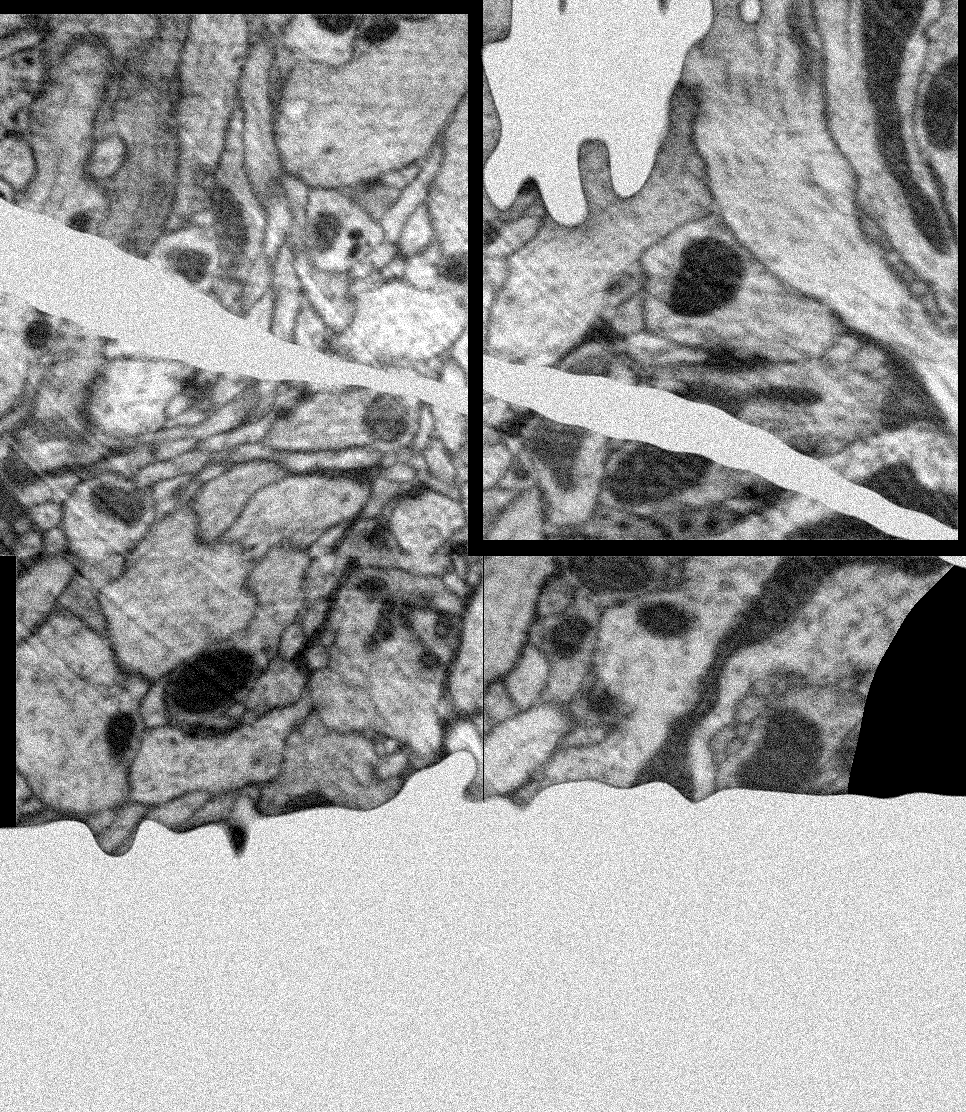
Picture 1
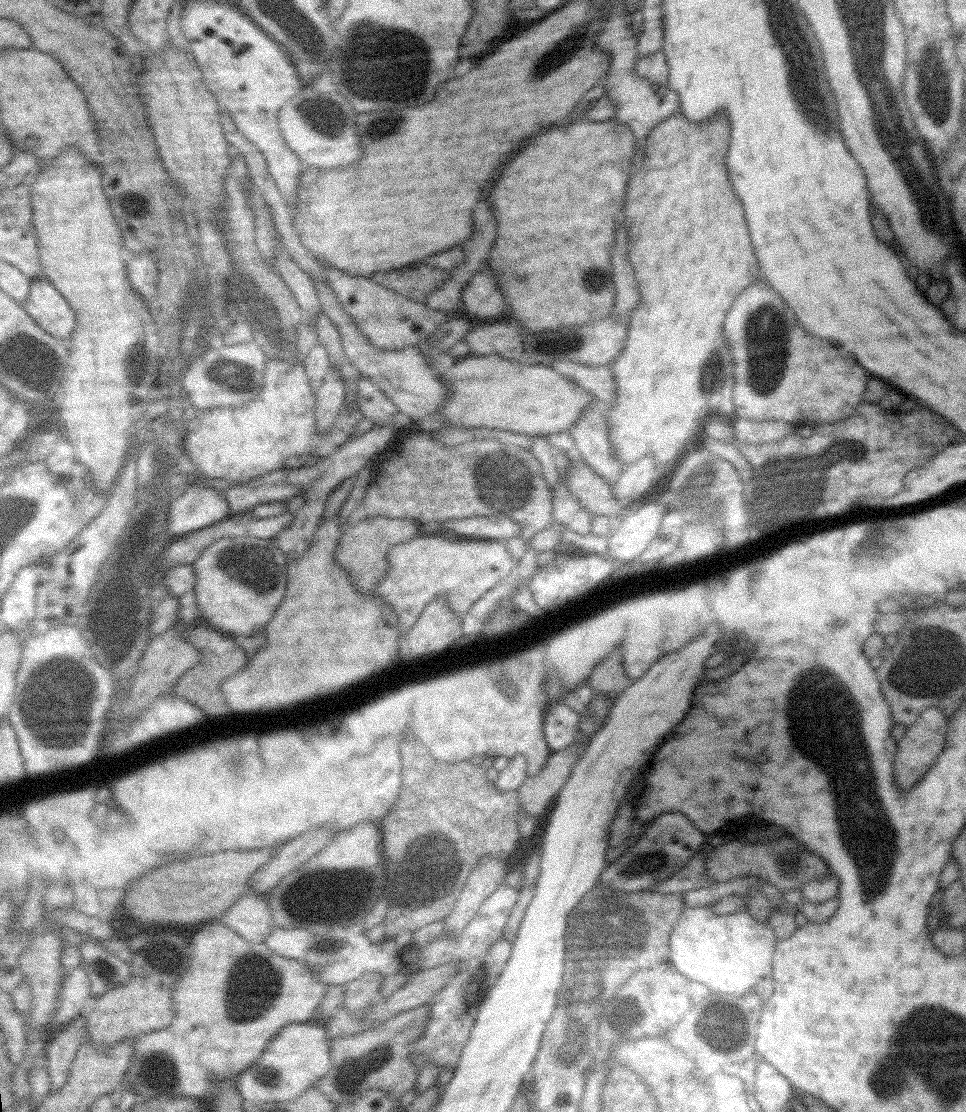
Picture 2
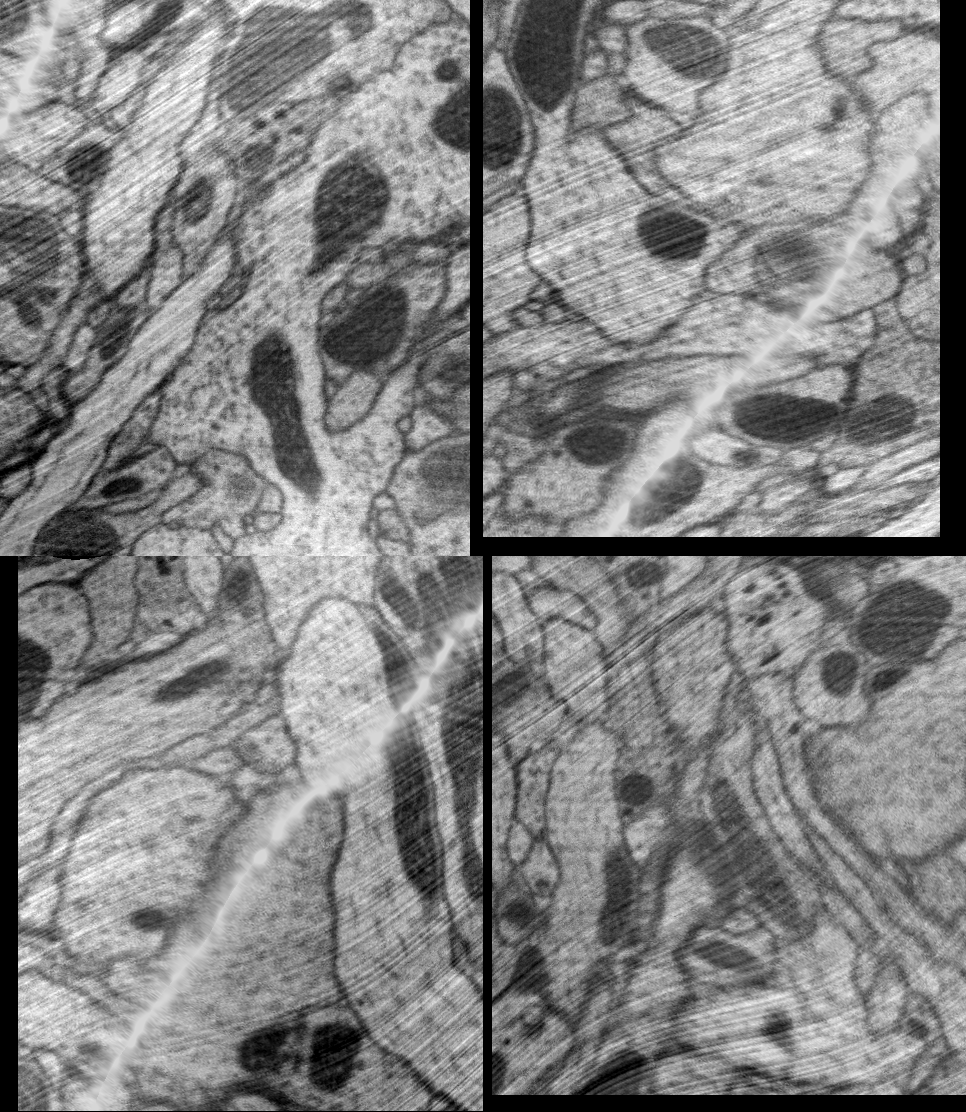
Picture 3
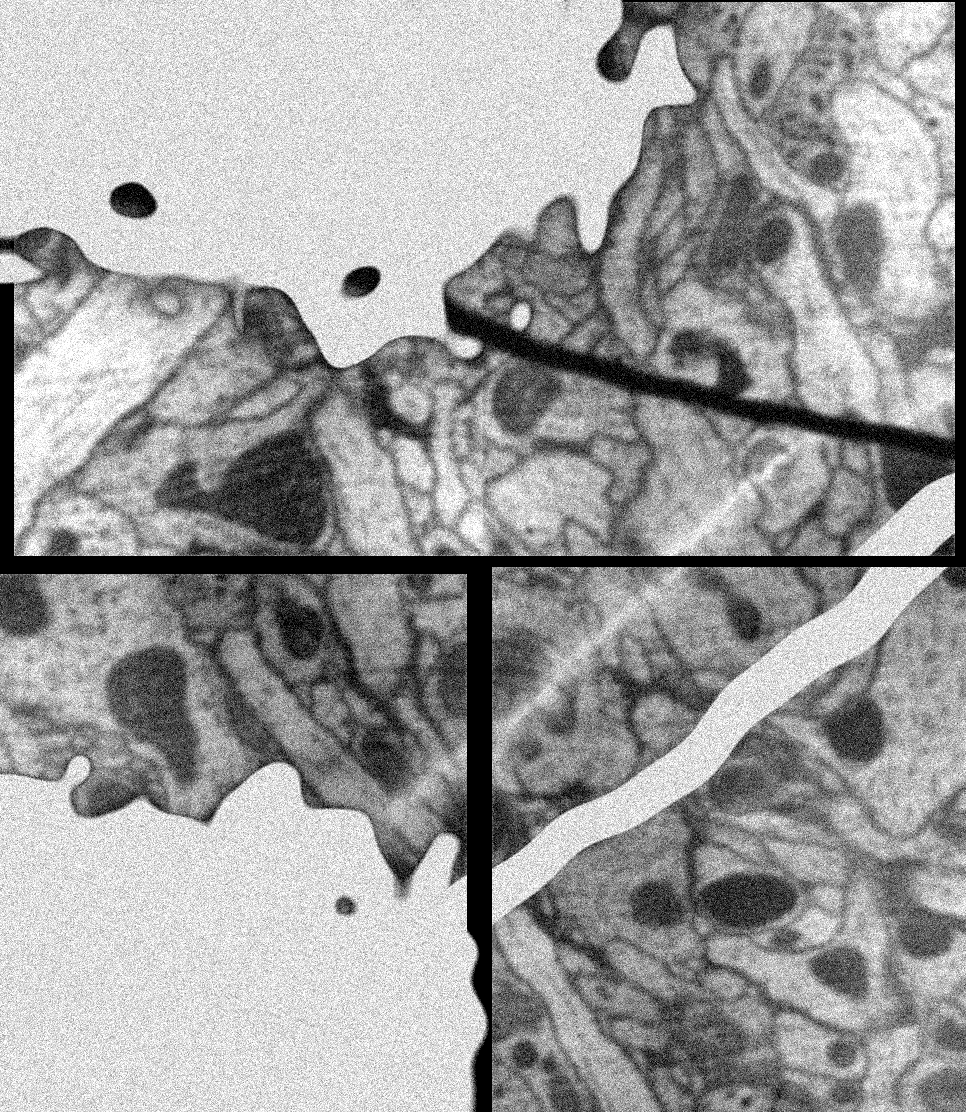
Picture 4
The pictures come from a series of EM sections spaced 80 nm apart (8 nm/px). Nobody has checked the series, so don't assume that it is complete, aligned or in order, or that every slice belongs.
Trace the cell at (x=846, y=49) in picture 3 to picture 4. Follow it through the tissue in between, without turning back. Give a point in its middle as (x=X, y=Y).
(x=628, y=464)

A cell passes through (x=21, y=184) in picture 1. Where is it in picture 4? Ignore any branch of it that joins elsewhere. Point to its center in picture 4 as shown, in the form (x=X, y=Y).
(x=950, y=225)

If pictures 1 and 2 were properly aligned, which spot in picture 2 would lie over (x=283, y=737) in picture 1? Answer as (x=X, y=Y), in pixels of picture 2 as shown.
(x=395, y=776)

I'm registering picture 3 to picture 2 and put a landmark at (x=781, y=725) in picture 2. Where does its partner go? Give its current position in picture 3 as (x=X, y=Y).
(x=242, y=377)

